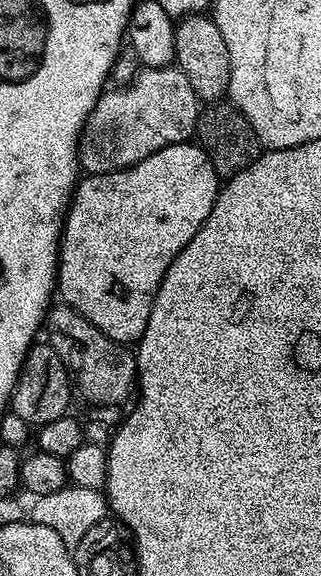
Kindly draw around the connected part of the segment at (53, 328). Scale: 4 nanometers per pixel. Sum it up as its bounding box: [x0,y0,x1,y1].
[43,304,138,423]

